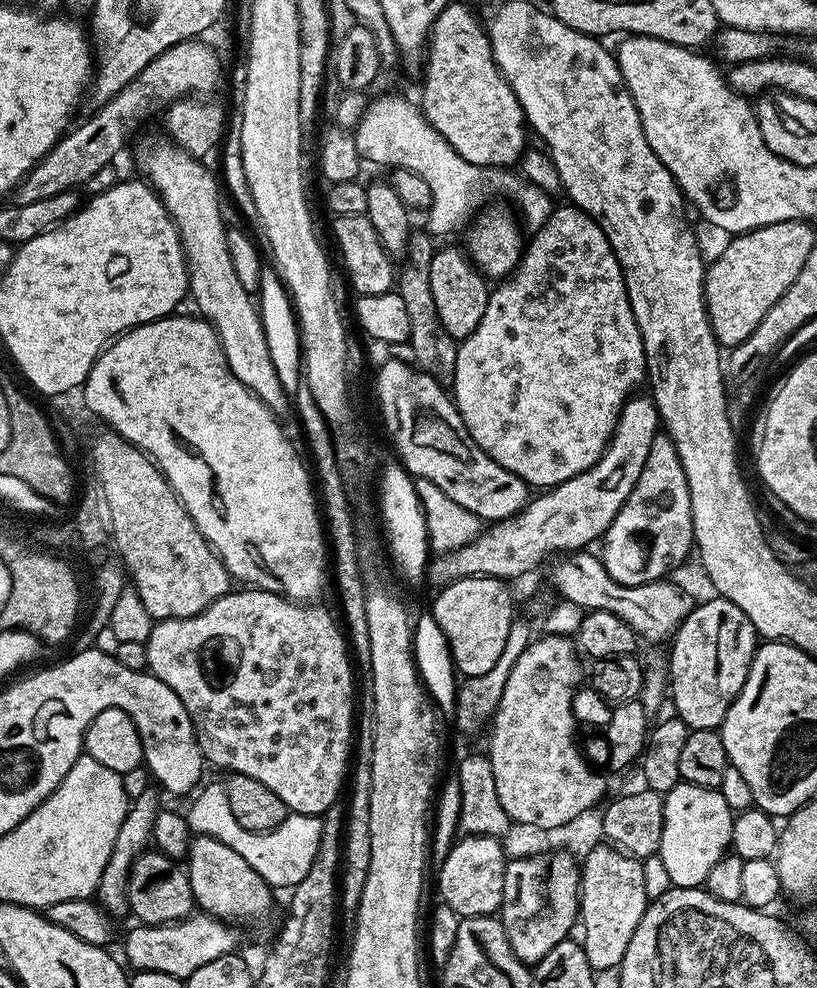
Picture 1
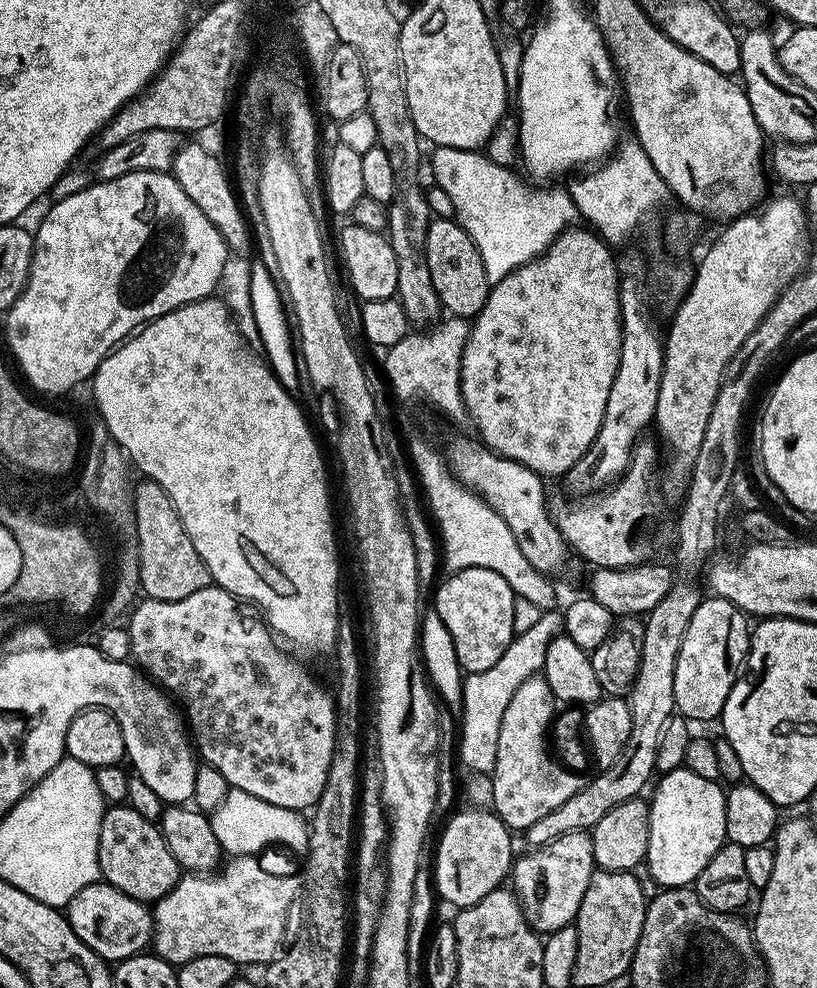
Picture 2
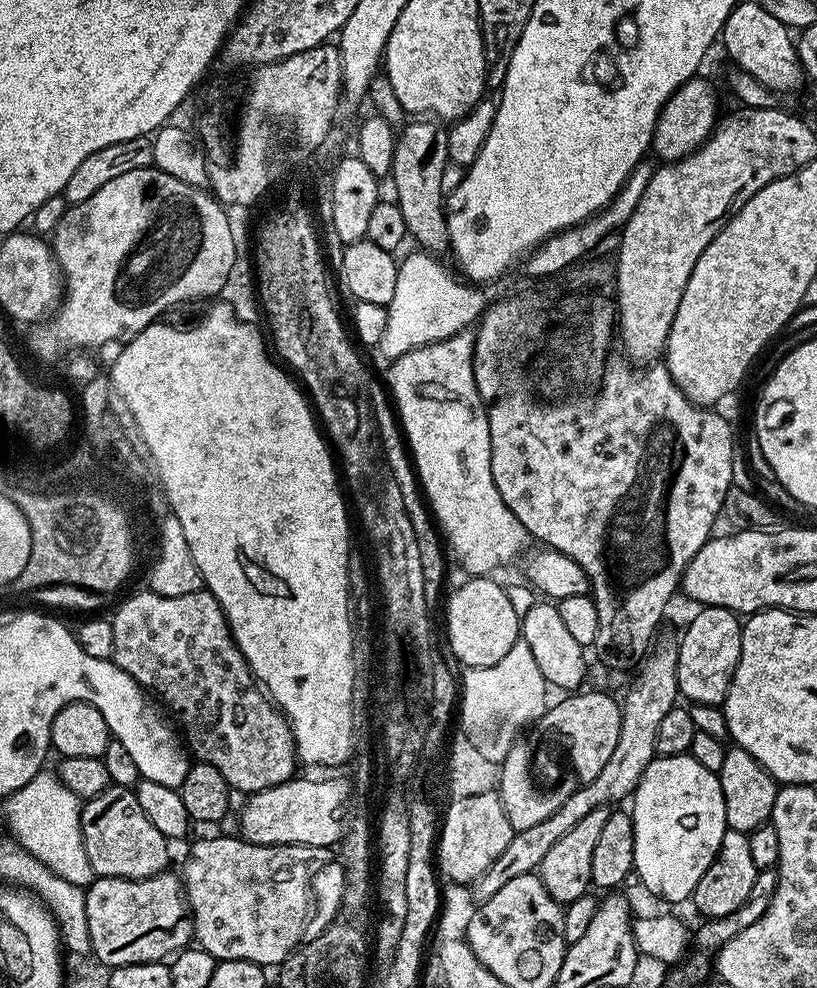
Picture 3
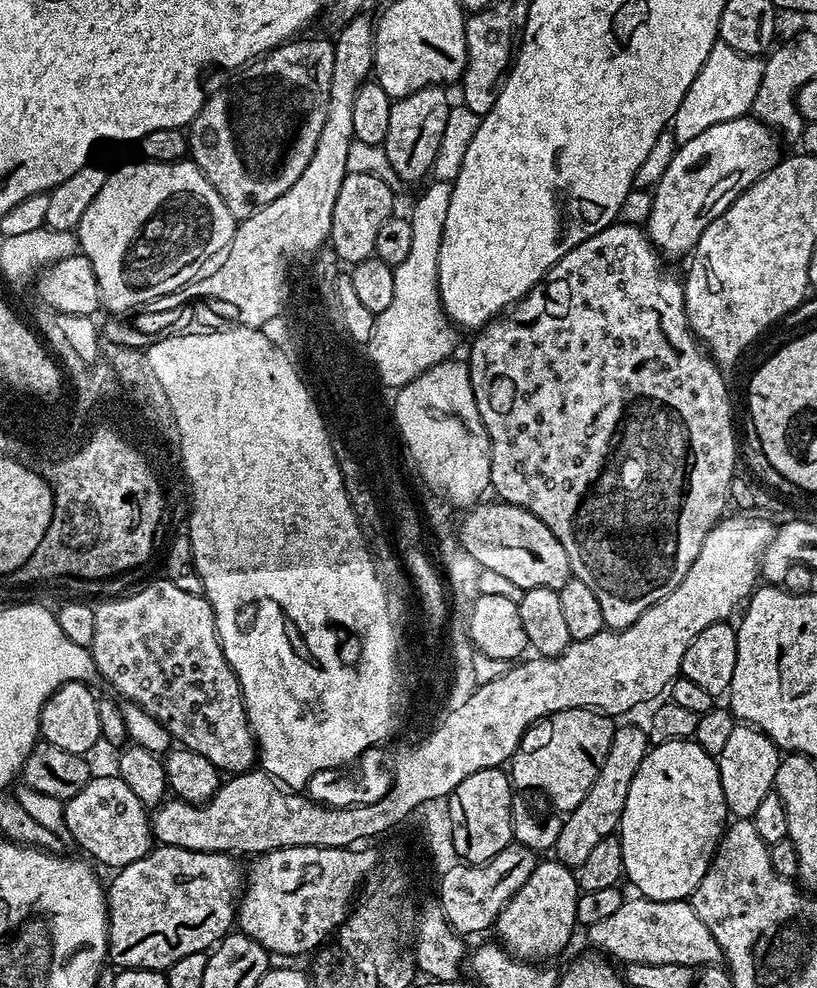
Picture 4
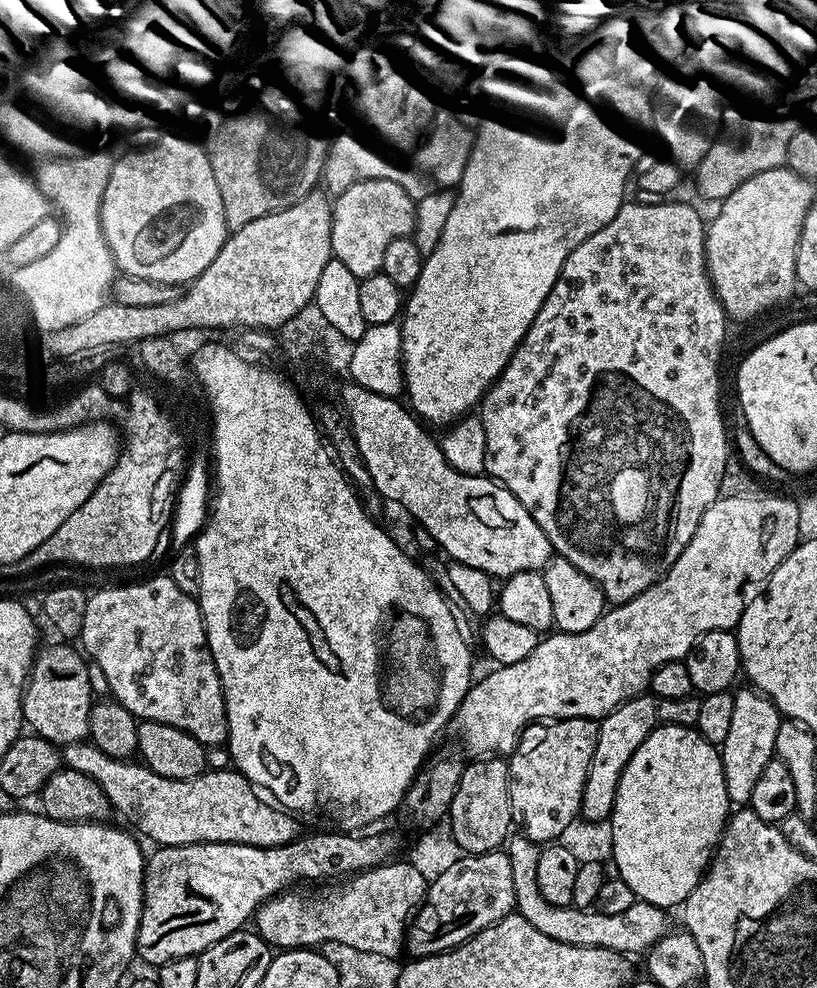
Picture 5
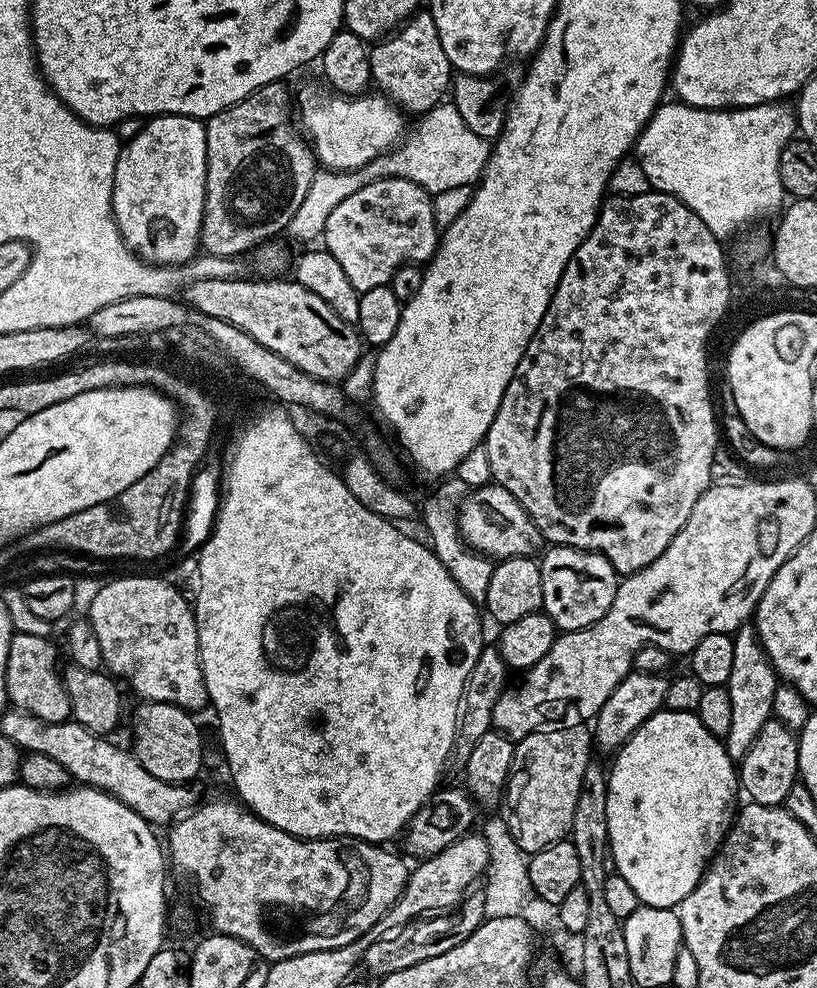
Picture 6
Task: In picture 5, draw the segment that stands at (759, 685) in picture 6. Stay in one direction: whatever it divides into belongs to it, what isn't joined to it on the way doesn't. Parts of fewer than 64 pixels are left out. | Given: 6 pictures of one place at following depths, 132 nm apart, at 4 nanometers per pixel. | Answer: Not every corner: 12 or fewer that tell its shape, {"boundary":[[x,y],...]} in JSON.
{"boundary":[[751,686],[735,689],[718,748],[726,794],[747,805],[776,756],[782,719]]}

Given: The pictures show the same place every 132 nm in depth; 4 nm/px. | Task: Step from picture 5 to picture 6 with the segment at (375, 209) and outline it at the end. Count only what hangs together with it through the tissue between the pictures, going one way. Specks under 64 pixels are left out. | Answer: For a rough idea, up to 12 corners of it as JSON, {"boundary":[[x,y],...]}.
{"boundary":[[385,176],[338,202],[323,247],[357,293],[423,265],[433,197]]}

